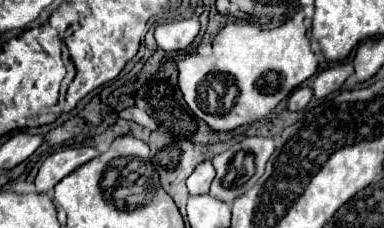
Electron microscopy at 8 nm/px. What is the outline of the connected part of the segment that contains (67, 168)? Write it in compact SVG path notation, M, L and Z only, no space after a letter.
M66 148L66 150L50 154L40 166L38 176L34 180L36 190L50 192L64 176L68 176L72 170L76 170L78 166L86 164L88 160L96 156L98 156L96 148Z

